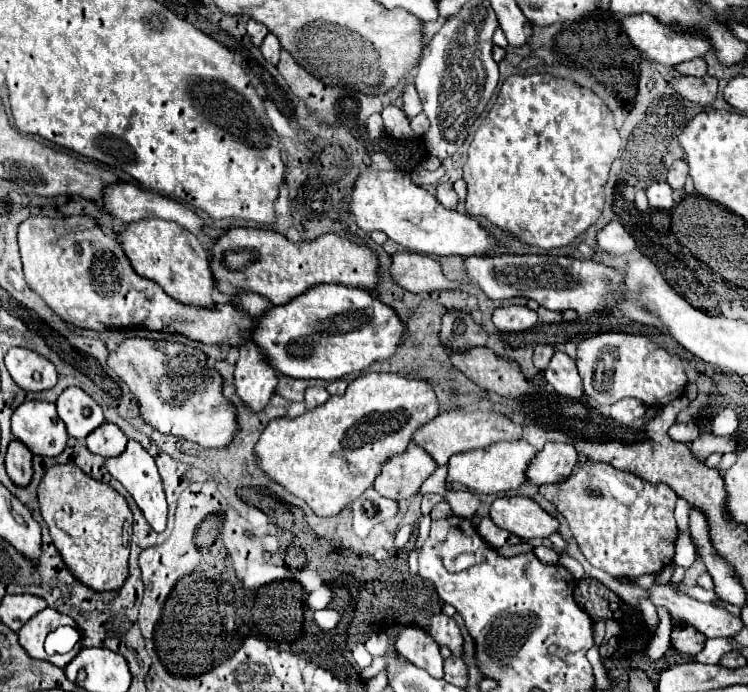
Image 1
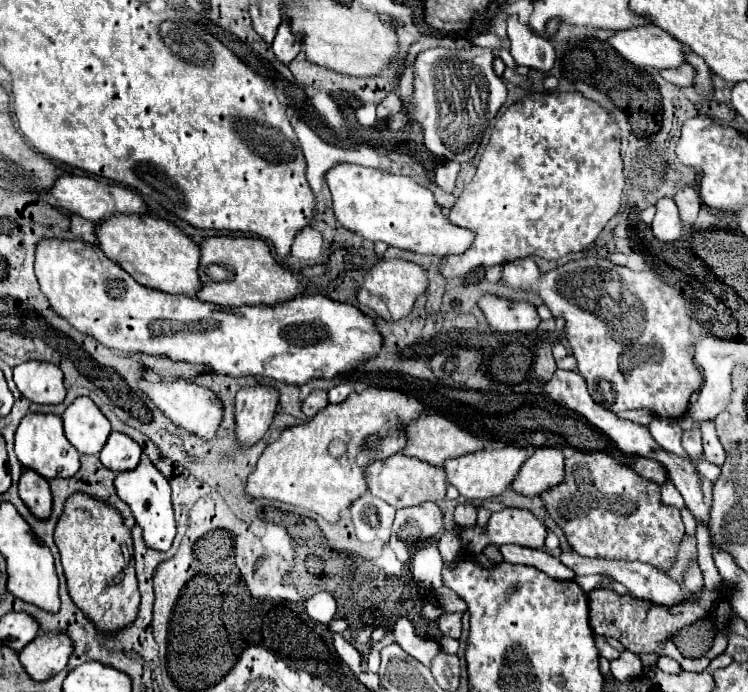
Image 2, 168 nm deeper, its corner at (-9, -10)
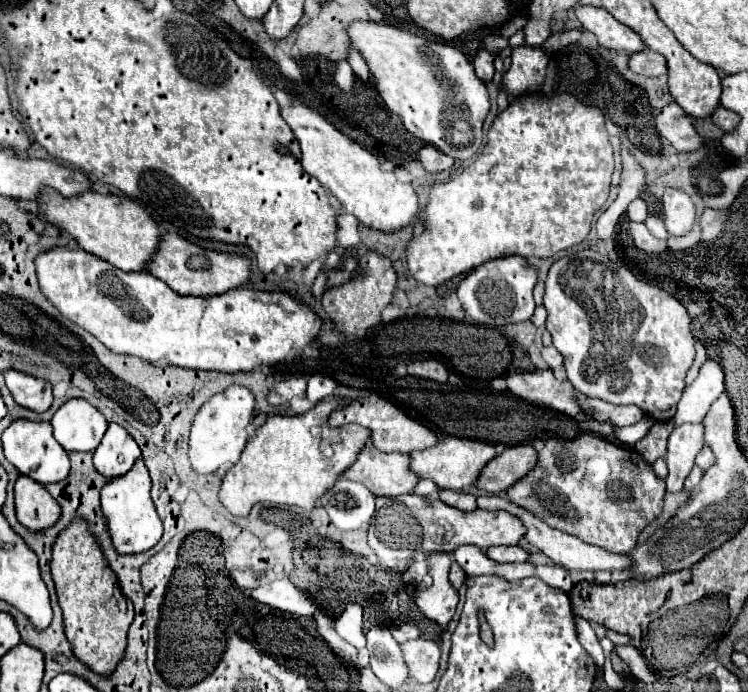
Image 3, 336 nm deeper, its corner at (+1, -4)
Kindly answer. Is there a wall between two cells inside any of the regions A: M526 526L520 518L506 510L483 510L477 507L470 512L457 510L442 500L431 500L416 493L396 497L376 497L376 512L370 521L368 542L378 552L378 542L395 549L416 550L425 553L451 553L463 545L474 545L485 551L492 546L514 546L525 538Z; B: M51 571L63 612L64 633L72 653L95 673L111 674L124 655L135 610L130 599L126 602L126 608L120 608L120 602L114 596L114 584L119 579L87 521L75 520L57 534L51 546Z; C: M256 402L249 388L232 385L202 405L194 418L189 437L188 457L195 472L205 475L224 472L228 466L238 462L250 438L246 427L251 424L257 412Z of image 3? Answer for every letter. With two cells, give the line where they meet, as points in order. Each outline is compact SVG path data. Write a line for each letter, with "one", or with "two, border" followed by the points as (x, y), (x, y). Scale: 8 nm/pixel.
A: one
B: one
C: one

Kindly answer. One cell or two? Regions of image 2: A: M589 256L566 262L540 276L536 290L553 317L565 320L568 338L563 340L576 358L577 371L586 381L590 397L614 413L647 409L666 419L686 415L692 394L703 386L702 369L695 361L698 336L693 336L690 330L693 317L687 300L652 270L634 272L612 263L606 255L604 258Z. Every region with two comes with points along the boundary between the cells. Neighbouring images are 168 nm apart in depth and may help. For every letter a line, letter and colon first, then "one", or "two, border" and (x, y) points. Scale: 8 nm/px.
A: one

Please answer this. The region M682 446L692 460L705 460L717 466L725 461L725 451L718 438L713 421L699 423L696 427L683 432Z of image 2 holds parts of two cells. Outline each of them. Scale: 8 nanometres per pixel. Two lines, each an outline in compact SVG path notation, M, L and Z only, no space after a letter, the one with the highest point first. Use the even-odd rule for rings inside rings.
M713 421L697 424L702 433L703 457L705 460L717 466L725 461L725 451L718 438Z
M699 426L683 432L681 443L686 454L688 454L688 458L692 458L692 460L702 460L703 440Z

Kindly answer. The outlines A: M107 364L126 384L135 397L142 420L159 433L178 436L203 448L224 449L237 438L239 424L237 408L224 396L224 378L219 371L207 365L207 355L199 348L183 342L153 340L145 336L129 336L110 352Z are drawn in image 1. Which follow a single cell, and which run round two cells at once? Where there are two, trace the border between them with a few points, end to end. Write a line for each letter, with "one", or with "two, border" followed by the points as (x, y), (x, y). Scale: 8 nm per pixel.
A: one

